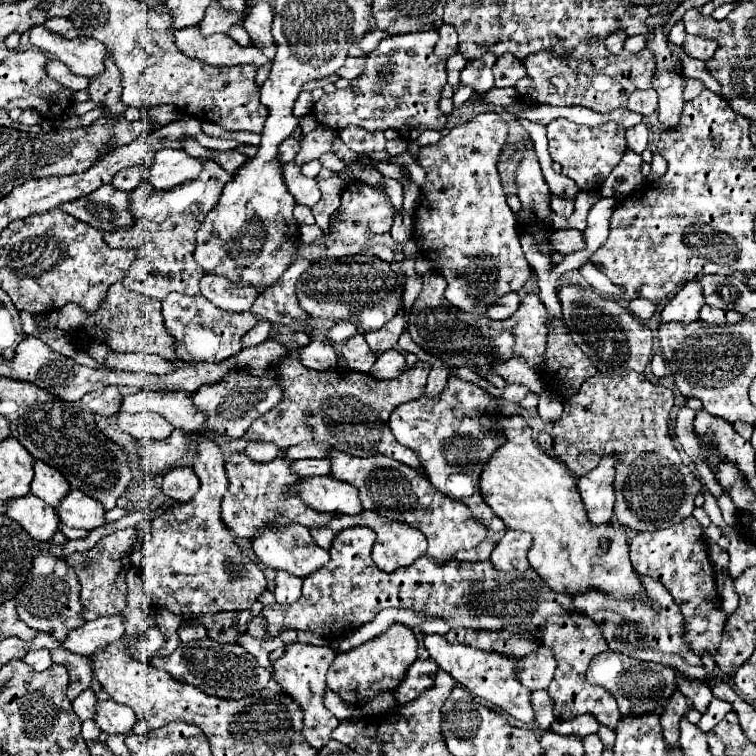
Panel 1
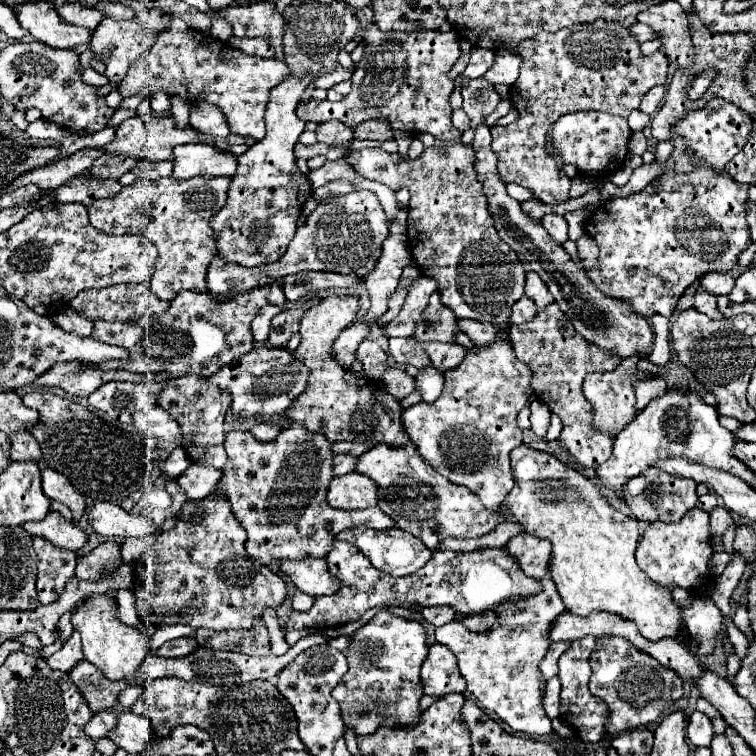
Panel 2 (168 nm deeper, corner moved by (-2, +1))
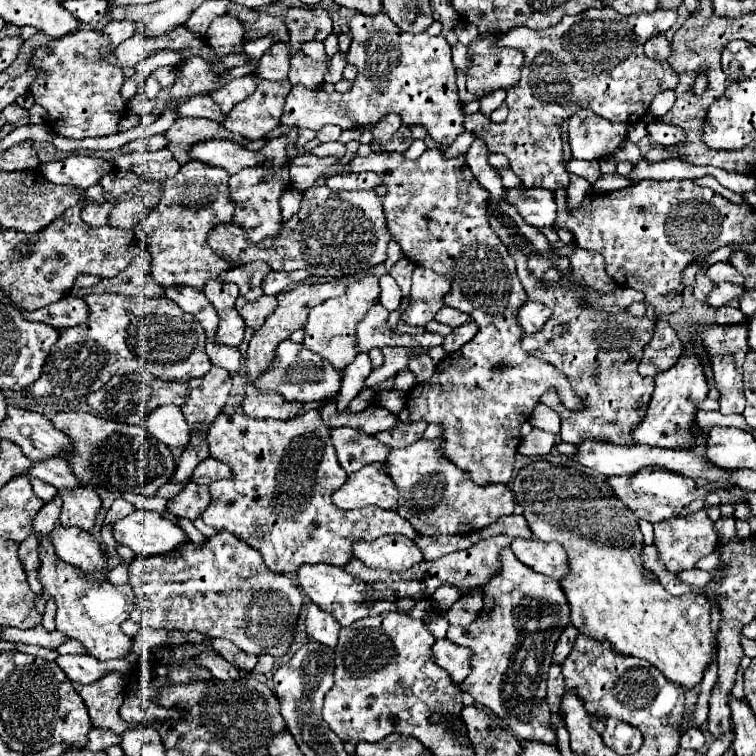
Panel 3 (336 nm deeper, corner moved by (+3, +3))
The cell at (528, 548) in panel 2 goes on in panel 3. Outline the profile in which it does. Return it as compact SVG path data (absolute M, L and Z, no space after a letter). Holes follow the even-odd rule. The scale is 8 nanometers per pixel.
M514 538L512 550L522 564L526 564L534 572L546 574L554 580L562 580L570 572L568 570L568 558L566 558L564 550L554 542Z

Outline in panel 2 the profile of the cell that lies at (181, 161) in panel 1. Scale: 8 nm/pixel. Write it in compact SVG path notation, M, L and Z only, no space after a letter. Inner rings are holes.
M181 144L173 148L173 176L233 176L237 170L237 158L231 152L217 152L207 144Z

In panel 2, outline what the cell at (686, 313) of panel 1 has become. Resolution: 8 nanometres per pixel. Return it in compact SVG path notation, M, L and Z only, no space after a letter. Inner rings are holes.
M709 272L703 274L697 282L697 288L703 288L705 292L719 296L719 294L729 294L733 290L733 276L731 274L719 274L719 272Z

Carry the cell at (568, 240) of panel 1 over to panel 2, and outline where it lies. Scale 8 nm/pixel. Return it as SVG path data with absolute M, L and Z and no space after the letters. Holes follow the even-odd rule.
M545 214L543 220L541 220L543 228L549 232L549 236L557 242L557 244L563 244L567 240L567 222L563 216L557 216L557 214Z

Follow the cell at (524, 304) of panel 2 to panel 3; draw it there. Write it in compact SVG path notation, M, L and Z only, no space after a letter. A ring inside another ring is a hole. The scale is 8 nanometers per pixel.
M526 302L522 308L520 308L520 326L524 328L526 334L536 334L542 330L542 326L550 320L552 316L552 310L546 306L546 304L540 304L540 302Z

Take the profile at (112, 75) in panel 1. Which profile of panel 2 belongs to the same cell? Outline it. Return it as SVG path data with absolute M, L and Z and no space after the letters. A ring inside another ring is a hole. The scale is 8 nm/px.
M159 8L141 10L141 12L137 12L137 16L133 20L121 20L121 22L109 20L109 18L101 20L101 24L93 30L91 50L93 50L93 60L99 60L105 64L105 76L109 78L111 84L119 86L123 82L123 78L127 76L129 64L133 64L133 60L137 60L137 56L141 52L145 52L145 48L153 46L157 32L161 32L161 28L165 28L165 24L169 24L169 16ZM105 52L109 52L107 58L103 58Z

